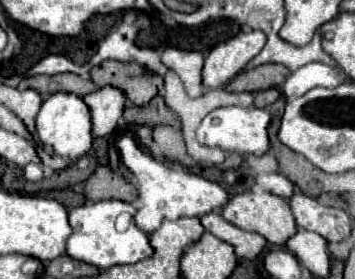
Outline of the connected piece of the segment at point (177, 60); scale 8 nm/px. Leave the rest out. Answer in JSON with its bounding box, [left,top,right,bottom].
[161,48,205,98]

